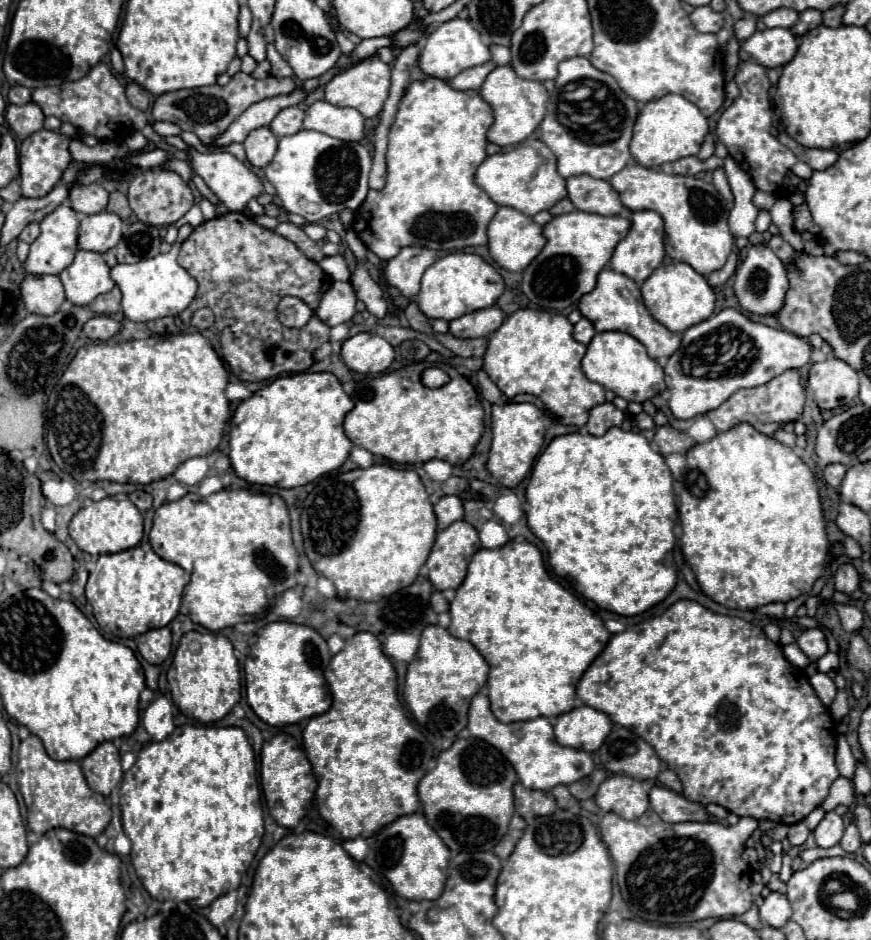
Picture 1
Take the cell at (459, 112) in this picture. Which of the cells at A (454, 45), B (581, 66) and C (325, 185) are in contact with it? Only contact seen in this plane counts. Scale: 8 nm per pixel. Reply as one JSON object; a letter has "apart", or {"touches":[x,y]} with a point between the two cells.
{"A":{"touches":[435,77]},"B":"apart","C":{"touches":[362,202]}}

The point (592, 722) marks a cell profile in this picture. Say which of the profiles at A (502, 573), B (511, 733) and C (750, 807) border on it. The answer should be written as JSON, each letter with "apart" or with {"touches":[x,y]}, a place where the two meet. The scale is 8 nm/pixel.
{"A":{"touches":[567,711]},"B":{"touches":[567,745]},"C":{"touches":[599,710]}}

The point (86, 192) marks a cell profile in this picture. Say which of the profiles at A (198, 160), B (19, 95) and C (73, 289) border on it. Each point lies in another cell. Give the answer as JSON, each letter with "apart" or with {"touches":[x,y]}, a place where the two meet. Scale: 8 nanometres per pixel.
{"A":"apart","B":"apart","C":"apart"}

